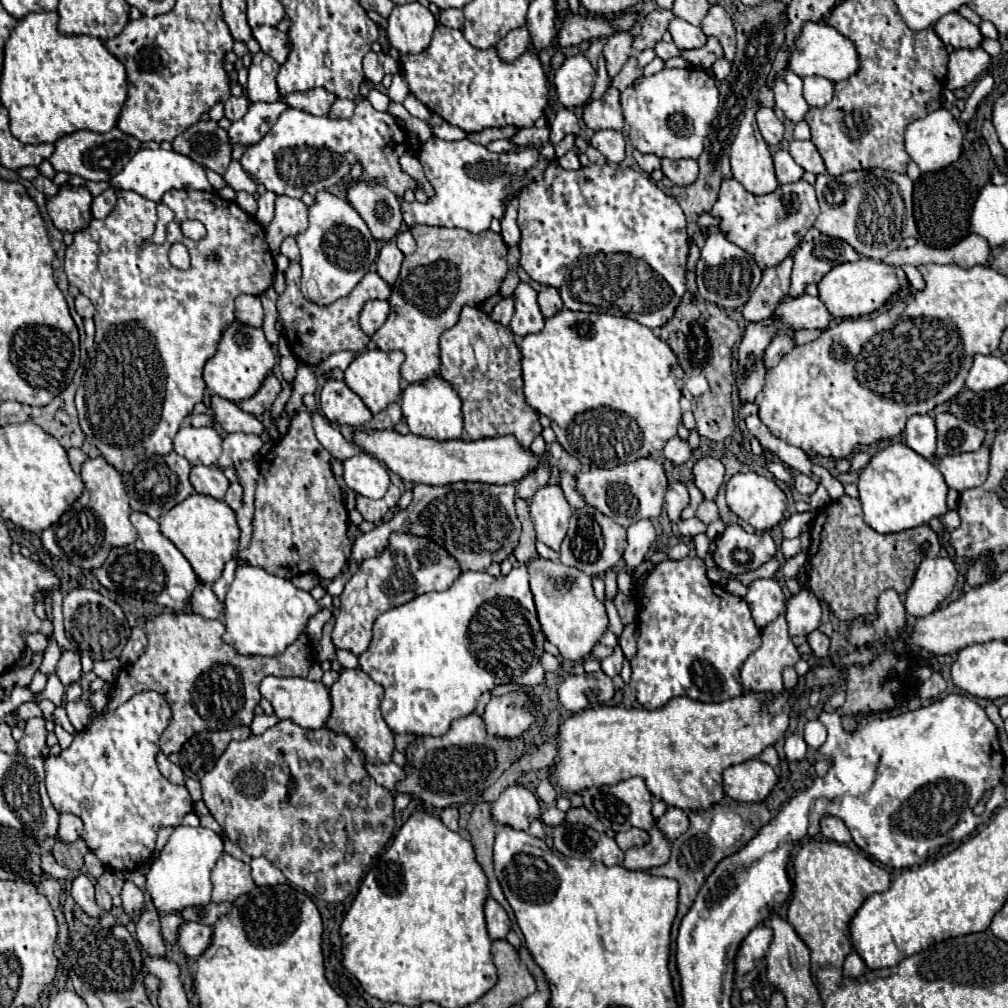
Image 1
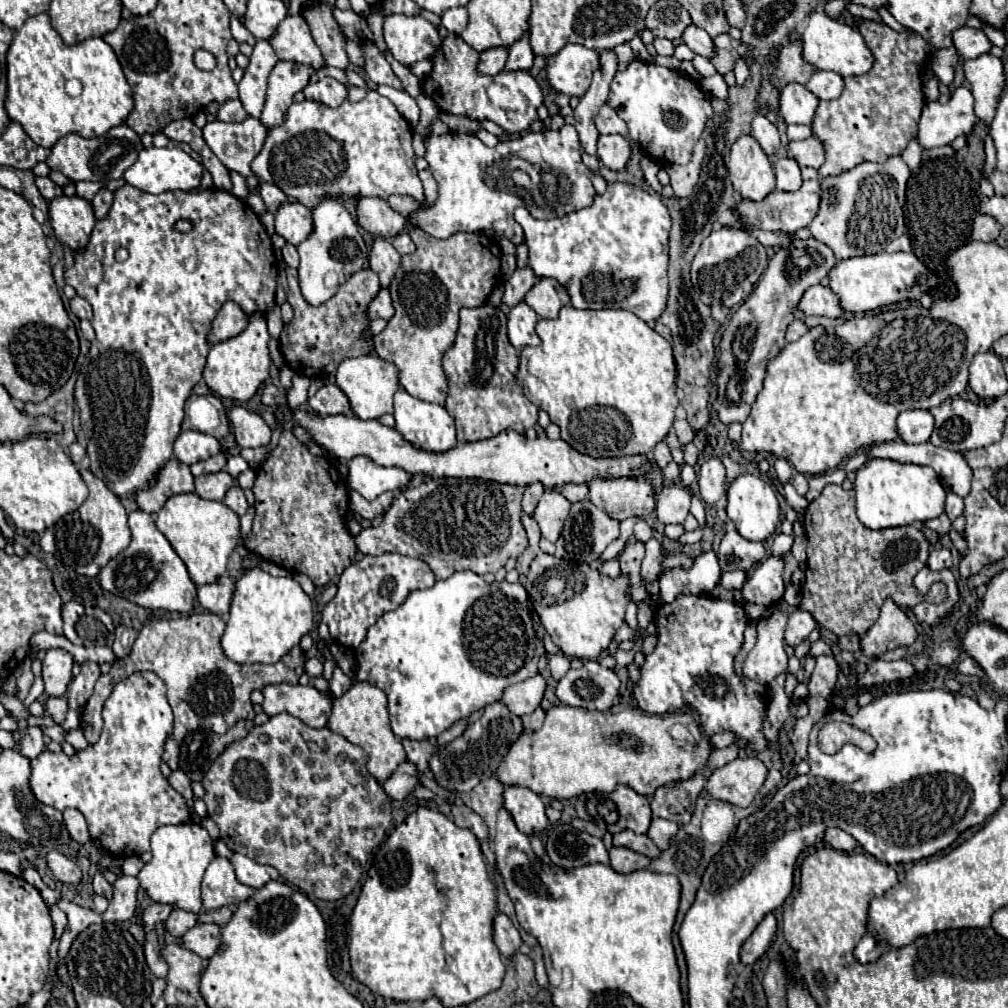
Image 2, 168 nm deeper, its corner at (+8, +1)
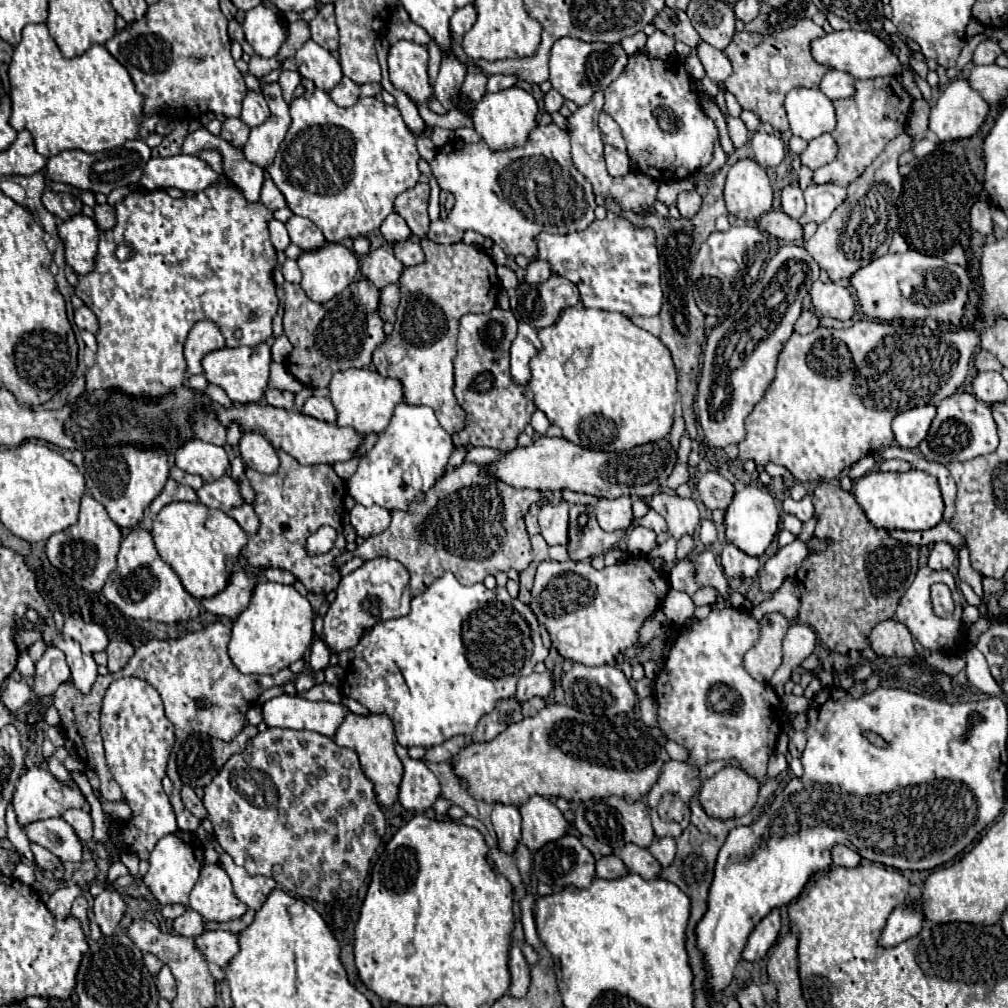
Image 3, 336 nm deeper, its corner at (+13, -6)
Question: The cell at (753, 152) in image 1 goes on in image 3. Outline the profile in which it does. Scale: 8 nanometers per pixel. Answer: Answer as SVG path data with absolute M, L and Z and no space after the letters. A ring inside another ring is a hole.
M739 159L731 165L725 183L725 203L739 221L757 221L771 209L773 189L765 169L751 159Z

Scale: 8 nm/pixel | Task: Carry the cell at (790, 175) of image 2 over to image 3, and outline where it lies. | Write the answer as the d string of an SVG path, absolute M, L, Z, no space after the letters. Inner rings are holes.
M789 183L789 185L783 187L783 191L781 191L781 207L783 207L783 213L787 213L793 219L797 219L805 211L803 193L801 193L797 183Z

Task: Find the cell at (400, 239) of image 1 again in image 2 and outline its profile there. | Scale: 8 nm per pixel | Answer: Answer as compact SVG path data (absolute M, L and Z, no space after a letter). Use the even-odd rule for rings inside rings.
M404 230L404 232L400 232L396 238L394 238L394 248L400 252L400 254L412 254L414 250L416 250L416 246L414 246L414 242L410 240L410 236L408 236L408 232Z

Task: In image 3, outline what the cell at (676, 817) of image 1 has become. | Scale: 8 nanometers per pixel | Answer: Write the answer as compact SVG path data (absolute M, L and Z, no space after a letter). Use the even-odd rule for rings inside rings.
M655 837L653 843L647 847L647 851L663 865L667 867L675 857L675 839L673 837Z

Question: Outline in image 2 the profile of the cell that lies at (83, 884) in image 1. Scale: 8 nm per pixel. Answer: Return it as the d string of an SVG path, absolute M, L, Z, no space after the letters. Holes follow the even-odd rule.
M56 850L48 852L44 858L46 858L46 864L48 864L48 868L50 868L50 872L56 880L70 882L70 884L80 882L82 874L80 874L80 868L76 866L76 862L72 858L68 858L68 856L64 856L62 852L56 852Z

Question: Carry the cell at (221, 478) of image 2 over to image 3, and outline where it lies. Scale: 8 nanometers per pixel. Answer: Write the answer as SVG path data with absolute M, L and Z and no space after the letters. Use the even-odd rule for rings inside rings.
M223 475L221 479L211 481L211 483L203 483L203 487L197 489L197 497L203 505L221 509L221 511L229 511L241 505L243 501L239 493L239 485L229 475Z

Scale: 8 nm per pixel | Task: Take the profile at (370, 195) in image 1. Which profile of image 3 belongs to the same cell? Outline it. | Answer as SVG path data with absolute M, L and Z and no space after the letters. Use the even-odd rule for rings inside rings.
M391 213L381 223L381 235L385 237L385 241L395 243L395 241L409 239L411 237L411 231L409 231L409 227L407 227L407 223L405 223L403 217L399 217L397 213Z

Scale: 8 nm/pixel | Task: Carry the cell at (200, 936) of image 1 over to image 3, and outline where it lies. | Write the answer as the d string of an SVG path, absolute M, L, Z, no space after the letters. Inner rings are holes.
M205 931L195 939L195 947L201 951L205 961L225 967L237 953L237 935L227 931Z

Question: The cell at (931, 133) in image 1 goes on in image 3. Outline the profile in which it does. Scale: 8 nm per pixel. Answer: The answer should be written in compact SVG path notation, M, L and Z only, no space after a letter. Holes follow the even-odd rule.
M953 81L929 113L929 131L941 141L971 137L985 121L989 107L967 81Z

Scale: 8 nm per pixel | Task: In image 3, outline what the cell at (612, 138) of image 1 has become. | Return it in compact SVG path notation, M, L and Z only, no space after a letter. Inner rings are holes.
M605 145L605 161L607 161L607 171L611 177L623 177L629 173L627 153L621 153L619 149L613 149L611 145Z

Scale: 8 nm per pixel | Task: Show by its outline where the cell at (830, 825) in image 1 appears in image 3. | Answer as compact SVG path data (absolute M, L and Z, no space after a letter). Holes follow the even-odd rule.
M835 845L831 849L831 857L833 857L833 865L839 865L839 867L855 867L861 861L859 853L845 845Z

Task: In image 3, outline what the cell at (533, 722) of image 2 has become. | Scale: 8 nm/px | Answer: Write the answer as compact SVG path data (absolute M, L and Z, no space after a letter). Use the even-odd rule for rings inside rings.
M533 697L533 699L529 699L525 705L523 705L523 717L533 717L539 709L543 709L545 707L545 701L543 699L539 699L539 697Z

